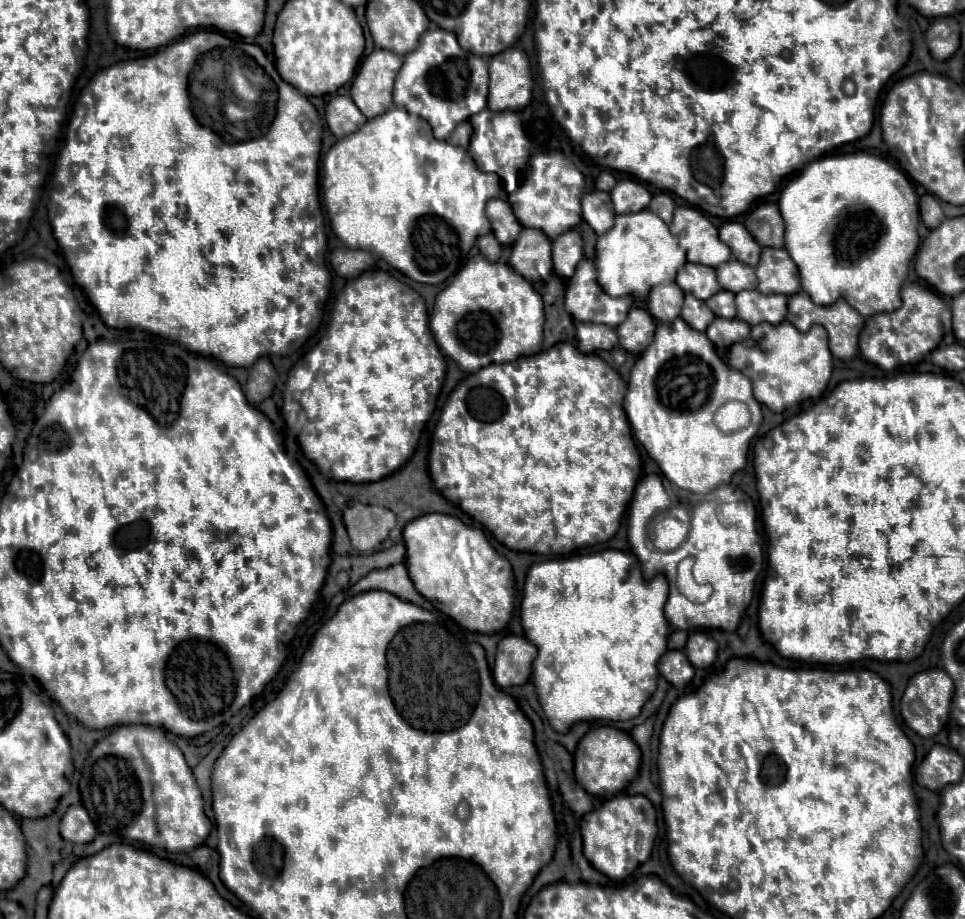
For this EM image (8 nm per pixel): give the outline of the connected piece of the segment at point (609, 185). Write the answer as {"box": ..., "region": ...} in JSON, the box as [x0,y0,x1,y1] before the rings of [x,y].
{"box":[596,170,616,192],"region":[[[602,170],[600,176],[596,178],[596,188],[598,188],[598,190],[610,192],[610,190],[614,188],[614,184],[616,184],[616,178],[614,178],[612,172],[608,172],[608,170]]]}

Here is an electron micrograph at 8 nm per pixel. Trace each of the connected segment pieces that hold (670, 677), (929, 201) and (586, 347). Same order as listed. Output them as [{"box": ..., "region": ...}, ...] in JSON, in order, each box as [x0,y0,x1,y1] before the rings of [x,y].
[{"box":[660,650,694,688],"region":[[[668,650],[662,658],[660,658],[660,674],[674,686],[682,688],[686,684],[690,684],[692,676],[694,676],[694,668],[688,660],[688,656],[684,656],[684,650]]]},{"box":[920,194,944,228],"region":[[[924,194],[920,198],[920,216],[922,216],[922,222],[926,228],[936,228],[944,220],[940,200],[932,194]]]},{"box":[576,324,618,352],"region":[[[576,324],[576,338],[580,352],[612,350],[618,344],[616,330],[606,324]]]}]

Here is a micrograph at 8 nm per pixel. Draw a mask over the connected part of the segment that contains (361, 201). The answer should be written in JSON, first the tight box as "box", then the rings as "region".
{"box":[322,108,504,284],"region":[[[392,108],[388,112],[384,112],[382,116],[376,116],[372,120],[368,120],[366,124],[362,124],[356,132],[344,136],[342,140],[338,140],[330,152],[326,154],[322,163],[322,192],[324,192],[324,204],[326,204],[326,210],[328,210],[328,216],[330,216],[330,224],[332,224],[332,230],[336,232],[336,236],[348,246],[348,248],[364,248],[372,254],[376,254],[378,258],[386,260],[392,268],[400,270],[402,274],[406,274],[408,278],[416,280],[416,282],[424,282],[424,284],[440,284],[444,282],[448,276],[452,276],[454,272],[458,272],[462,268],[462,264],[466,262],[466,256],[470,252],[470,248],[474,246],[476,238],[482,236],[482,234],[488,234],[490,232],[490,224],[488,224],[488,218],[486,218],[486,202],[490,198],[498,198],[504,194],[504,188],[502,188],[502,180],[500,176],[496,174],[486,174],[486,172],[480,172],[472,160],[472,156],[466,152],[466,148],[460,148],[460,146],[452,146],[444,140],[436,140],[432,136],[432,128],[430,124],[420,118],[420,116],[412,116],[400,108]]]}

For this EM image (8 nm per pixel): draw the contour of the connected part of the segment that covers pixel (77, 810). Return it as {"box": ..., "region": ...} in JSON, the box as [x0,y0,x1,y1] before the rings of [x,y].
{"box":[60,804,96,844],"region":[[[74,804],[66,810],[60,822],[60,834],[64,840],[76,842],[76,844],[86,844],[94,840],[96,828],[82,804]]]}

